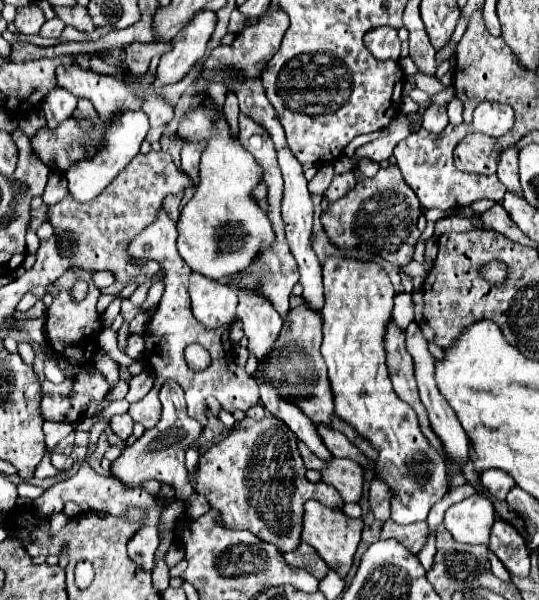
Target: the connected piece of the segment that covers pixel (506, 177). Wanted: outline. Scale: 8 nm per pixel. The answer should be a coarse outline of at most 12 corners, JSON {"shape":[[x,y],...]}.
{"shape":[[518,148],[500,154],[498,178],[508,192],[522,194]]}

